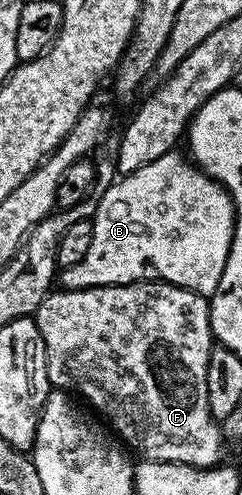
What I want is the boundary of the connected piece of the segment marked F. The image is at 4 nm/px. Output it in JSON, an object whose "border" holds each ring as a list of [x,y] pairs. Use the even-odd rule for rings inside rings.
{"border":[[[158,279],[135,281],[132,285],[98,285],[92,289],[63,289],[48,293],[46,299],[39,304],[38,311],[34,313],[33,320],[41,331],[41,339],[45,339],[47,377],[52,386],[59,391],[74,391],[80,398],[83,396],[82,400],[110,426],[120,442],[126,443],[136,454],[139,452],[140,458],[148,461],[168,461],[174,465],[195,465],[198,469],[209,469],[220,464],[219,456],[223,453],[225,442],[220,422],[216,421],[209,411],[209,387],[205,387],[205,371],[209,367],[209,355],[213,348],[211,306],[208,298]]]}

